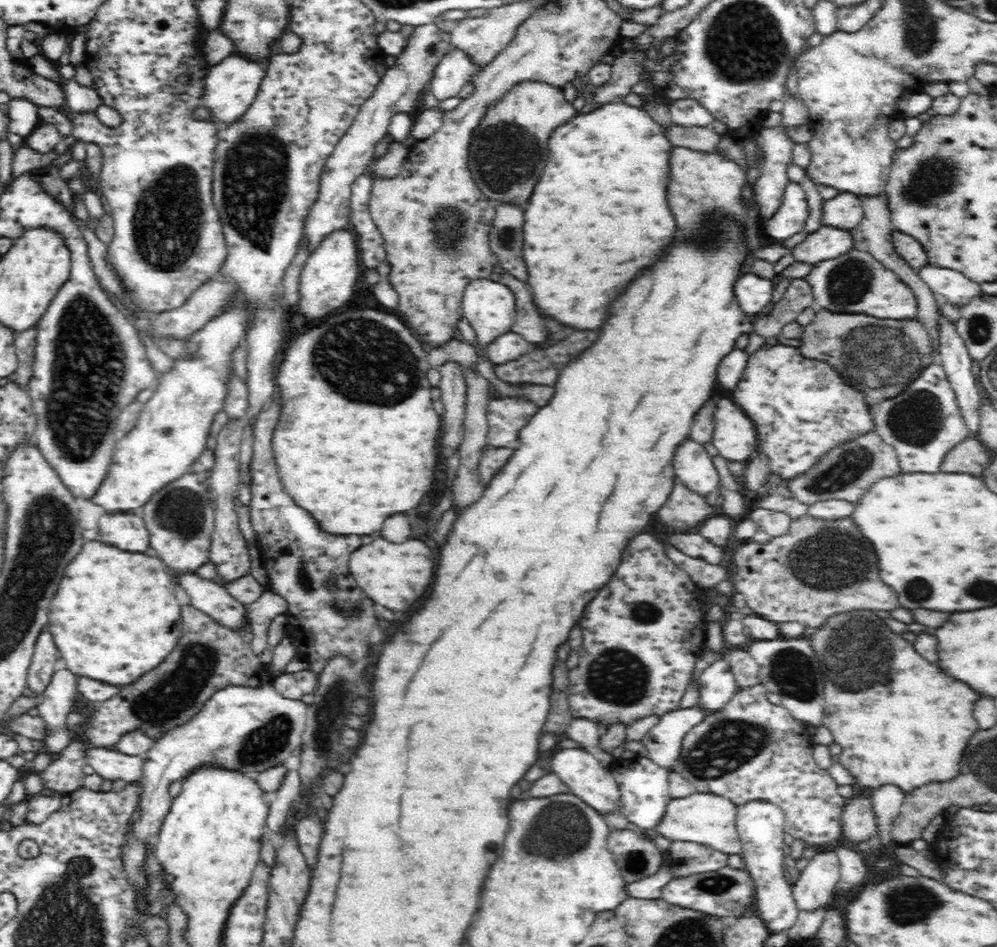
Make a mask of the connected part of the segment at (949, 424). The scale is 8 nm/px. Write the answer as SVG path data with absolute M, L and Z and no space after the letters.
M938 361L928 365L917 379L910 382L906 392L870 408L870 415L875 431L896 451L902 472L940 472L945 456L969 437L954 390Z

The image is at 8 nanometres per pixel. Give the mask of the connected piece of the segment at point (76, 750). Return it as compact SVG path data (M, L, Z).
M73 740L58 756L54 757L50 764L39 773L42 786L66 794L82 788L85 777L84 766L87 764L86 759L83 758L82 747L81 742Z

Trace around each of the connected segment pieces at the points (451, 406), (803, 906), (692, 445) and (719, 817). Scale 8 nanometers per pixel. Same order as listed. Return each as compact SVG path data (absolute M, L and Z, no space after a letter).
M450 363L437 367L437 370L441 374L440 386L437 387L441 391L438 401L445 408L441 414L440 442L453 453L461 447L464 438L466 383L462 380L462 371Z
M835 850L816 853L802 870L800 878L791 883L799 910L814 910L818 906L830 905L840 876L840 861Z
M688 438L681 444L676 452L676 456L673 462L675 468L675 475L680 479L690 490L698 493L700 496L708 496L712 494L714 490L720 492L721 480L717 471L717 468L713 463L713 456L698 442Z
M694 793L683 799L672 799L664 816L651 832L672 841L703 844L724 854L741 854L741 842L735 828L737 807L728 799L710 793Z

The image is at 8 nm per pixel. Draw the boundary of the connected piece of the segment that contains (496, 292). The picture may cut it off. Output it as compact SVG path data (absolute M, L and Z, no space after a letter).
M488 277L476 278L463 290L462 316L468 319L478 339L478 352L487 355L487 346L501 334L511 331L517 314L516 297L509 285L495 282Z

